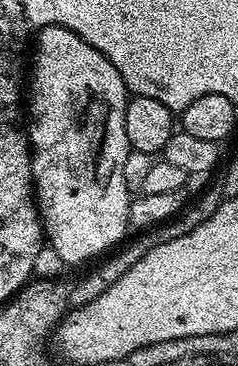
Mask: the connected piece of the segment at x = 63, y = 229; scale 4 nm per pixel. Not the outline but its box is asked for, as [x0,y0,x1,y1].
[28,25,132,267]

